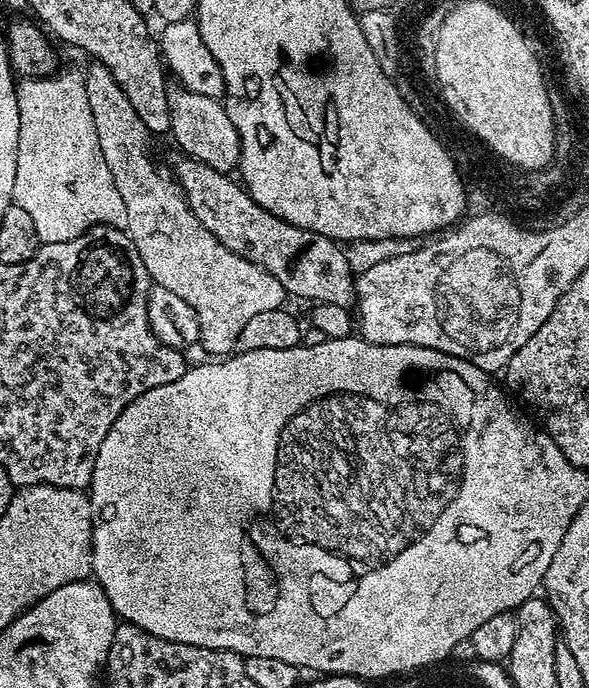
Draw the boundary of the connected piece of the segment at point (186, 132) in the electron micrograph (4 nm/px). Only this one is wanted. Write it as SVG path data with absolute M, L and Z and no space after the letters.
M176 82L169 87L168 105L172 119L170 136L171 139L176 139L183 155L191 156L192 159L225 174L231 173L239 165L240 135L234 122L230 122L228 111L215 95L195 92Z

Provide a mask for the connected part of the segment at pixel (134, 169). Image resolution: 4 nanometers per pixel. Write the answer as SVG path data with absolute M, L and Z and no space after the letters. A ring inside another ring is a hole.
M89 63L88 73L83 73L82 79L86 86L86 98L90 102L90 110L94 114L94 130L98 134L98 146L102 150L102 158L106 158L106 166L110 166L110 174L114 178L114 186L118 186L118 194L122 194L122 206L126 206L126 231L142 262L148 271L148 277L153 284L166 286L166 290L178 294L198 314L198 330L200 342L206 346L209 357L224 358L235 349L238 336L245 329L250 318L257 317L266 310L274 310L285 303L286 293L274 274L266 274L262 266L254 266L254 262L246 262L246 258L238 258L190 210L184 191L176 183L171 167L163 168L152 157L152 144L148 127L138 118L138 110L130 106L130 98L118 86L114 74L105 64Z

